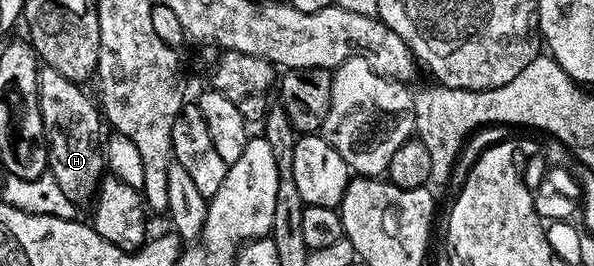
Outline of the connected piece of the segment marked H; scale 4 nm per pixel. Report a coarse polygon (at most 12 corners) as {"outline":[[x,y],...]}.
{"outline":[[40,65],[37,100],[49,173],[73,203],[105,174],[101,110]]}

